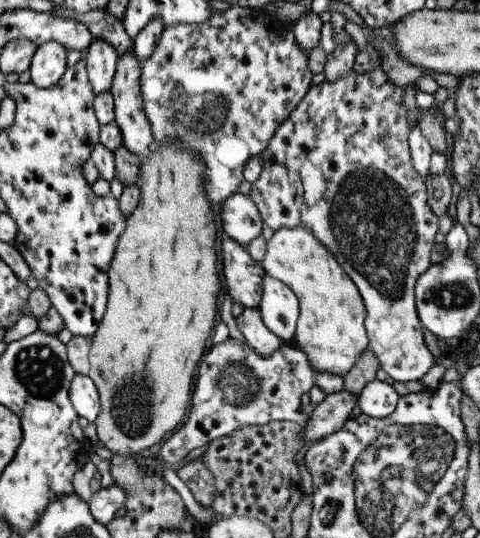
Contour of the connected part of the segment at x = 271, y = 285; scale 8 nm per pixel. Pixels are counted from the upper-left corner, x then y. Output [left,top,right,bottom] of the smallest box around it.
[258,274,300,343]

